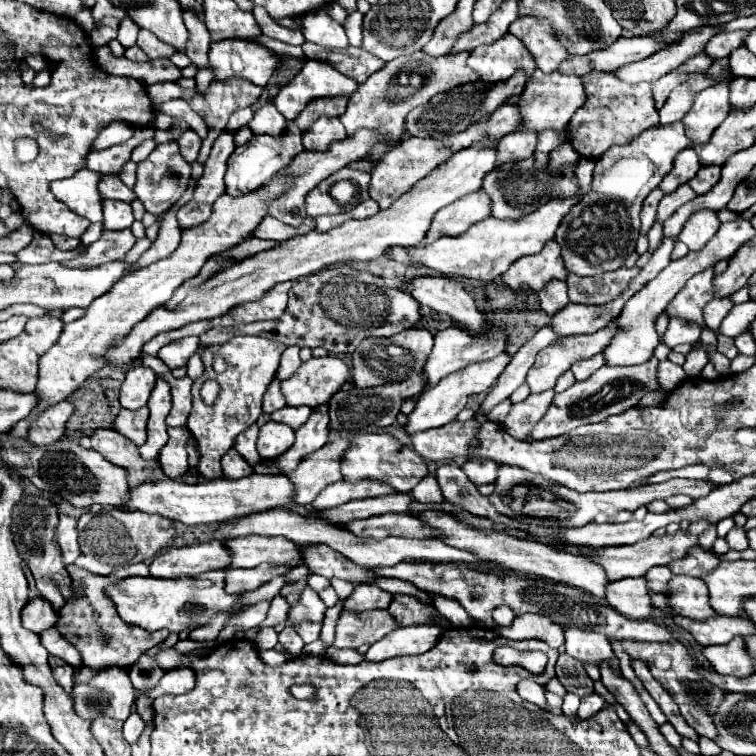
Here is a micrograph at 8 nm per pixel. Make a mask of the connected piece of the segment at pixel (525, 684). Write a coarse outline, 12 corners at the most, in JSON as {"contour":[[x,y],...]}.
{"contour":[[533,680],[517,686],[521,698],[543,710],[549,708],[545,690]]}

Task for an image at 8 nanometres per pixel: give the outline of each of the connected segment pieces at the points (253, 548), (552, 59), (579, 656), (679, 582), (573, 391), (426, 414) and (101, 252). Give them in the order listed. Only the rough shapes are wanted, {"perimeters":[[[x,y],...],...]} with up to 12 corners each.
{"perimeters":[[[283,536],[223,542],[229,568],[301,566],[301,546]],[[517,18],[509,26],[543,72],[569,56],[547,20]],[[579,628],[565,630],[565,652],[583,664],[619,660],[611,640]],[[675,576],[667,590],[669,614],[715,616],[701,578]],[[659,360],[603,366],[555,394],[531,430],[563,436],[659,388]],[[507,352],[475,362],[425,390],[405,432],[455,420],[467,398],[489,390]],[[129,228],[103,236],[63,266],[123,260],[137,238]]]}

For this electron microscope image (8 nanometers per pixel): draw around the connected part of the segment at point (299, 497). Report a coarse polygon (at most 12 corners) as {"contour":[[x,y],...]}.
{"contour":[[333,438],[287,474],[295,504],[311,504],[343,480],[339,458],[347,438]]}

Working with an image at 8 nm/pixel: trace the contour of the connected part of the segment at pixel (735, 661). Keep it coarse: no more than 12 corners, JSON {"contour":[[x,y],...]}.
{"contour":[[743,638],[701,652],[719,674],[753,674]]}

